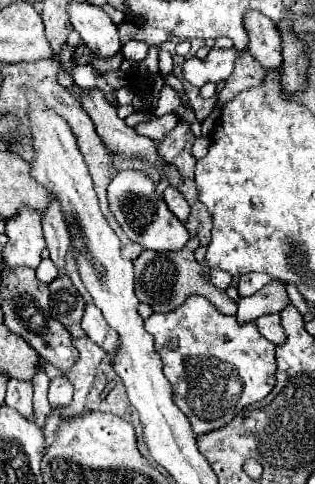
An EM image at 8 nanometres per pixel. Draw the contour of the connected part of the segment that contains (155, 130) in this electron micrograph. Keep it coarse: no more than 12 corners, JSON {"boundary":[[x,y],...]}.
{"boundary":[[175,114],[137,124],[139,134],[161,142],[177,126]]}

